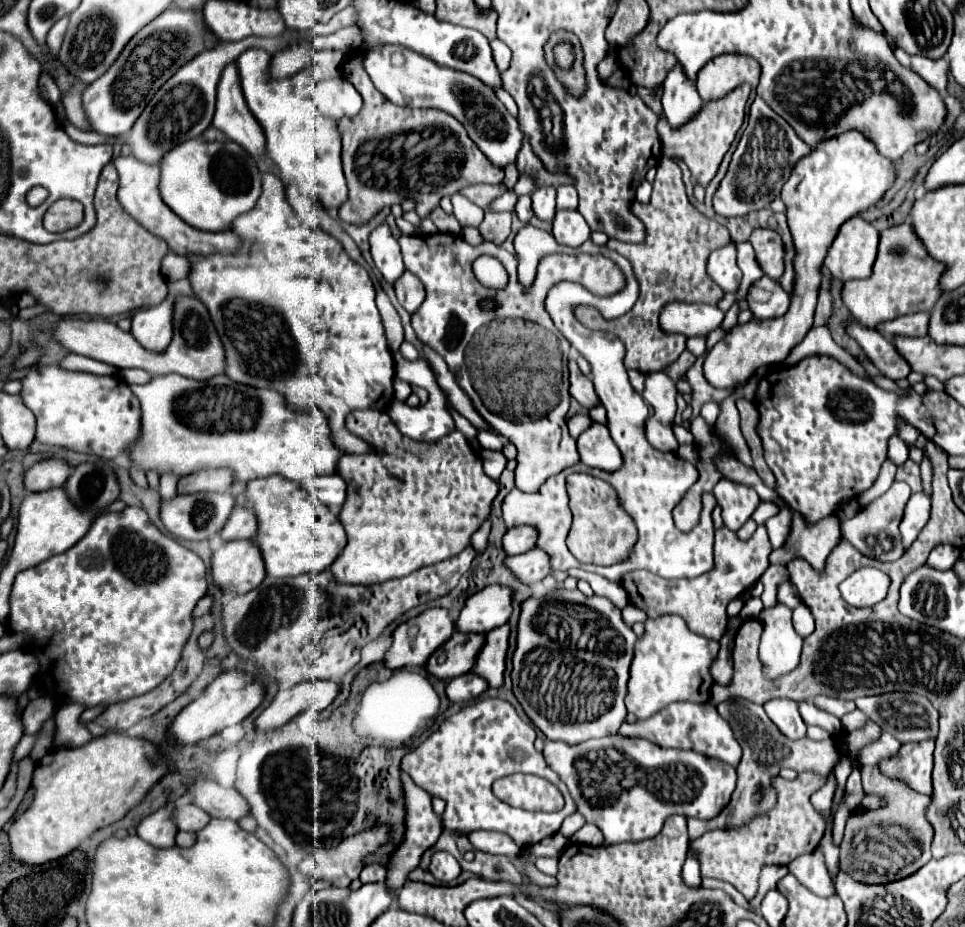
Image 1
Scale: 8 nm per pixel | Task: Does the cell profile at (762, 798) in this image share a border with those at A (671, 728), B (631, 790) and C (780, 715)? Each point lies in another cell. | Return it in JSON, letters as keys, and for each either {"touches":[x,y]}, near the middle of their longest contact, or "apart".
{"A":{"touches":[733,733]},"B":{"touches":[724,807]},"C":{"touches":[779,729]}}

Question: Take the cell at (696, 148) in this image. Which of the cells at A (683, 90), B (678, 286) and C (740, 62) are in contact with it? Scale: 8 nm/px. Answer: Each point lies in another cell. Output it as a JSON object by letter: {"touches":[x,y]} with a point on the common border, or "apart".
{"A":{"touches":[682,125]},"B":{"touches":[669,156]},"C":{"touches":[729,93]}}

